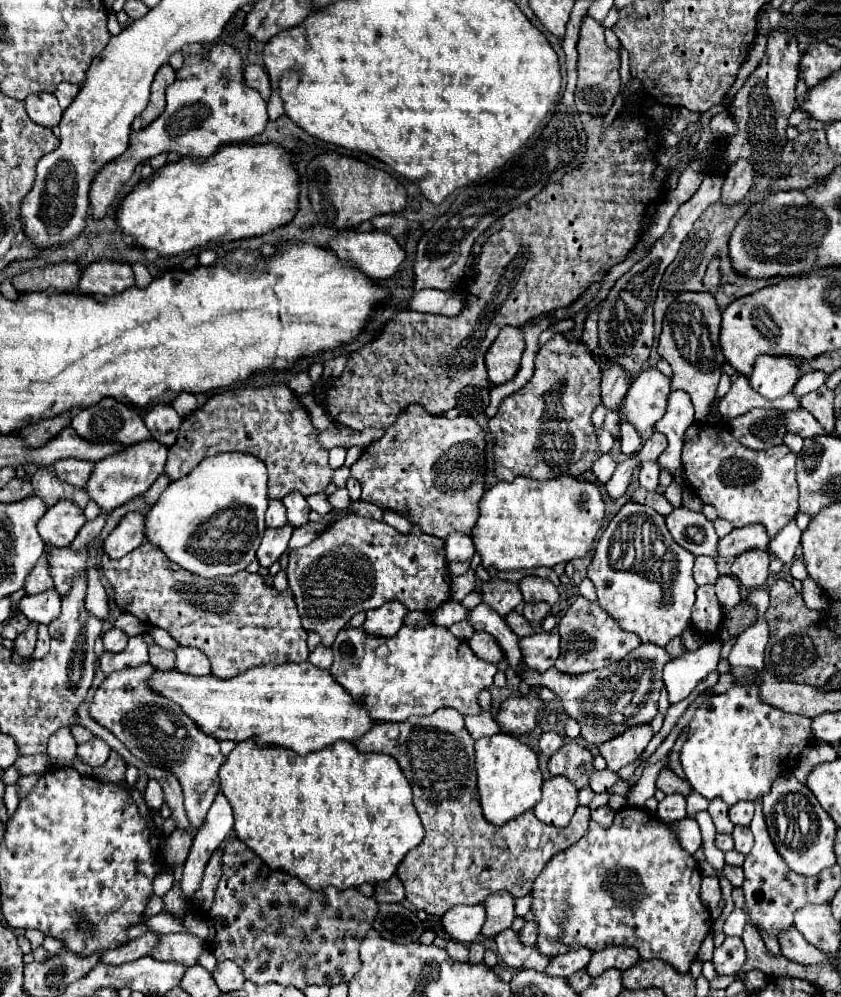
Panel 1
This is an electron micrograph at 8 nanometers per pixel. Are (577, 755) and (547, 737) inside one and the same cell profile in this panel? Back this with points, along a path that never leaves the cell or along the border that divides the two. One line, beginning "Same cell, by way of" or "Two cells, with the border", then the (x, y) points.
Two cells, with the border (549, 757), (552, 757), (554, 754), (556, 754), (556, 752), (558, 752), (558, 750), (561, 750), (565, 746), (566, 738)

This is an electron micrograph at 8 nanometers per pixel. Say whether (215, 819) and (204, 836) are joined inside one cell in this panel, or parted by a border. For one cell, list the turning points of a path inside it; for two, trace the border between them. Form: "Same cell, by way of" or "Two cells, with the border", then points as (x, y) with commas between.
Same cell, by way of (211, 828)

